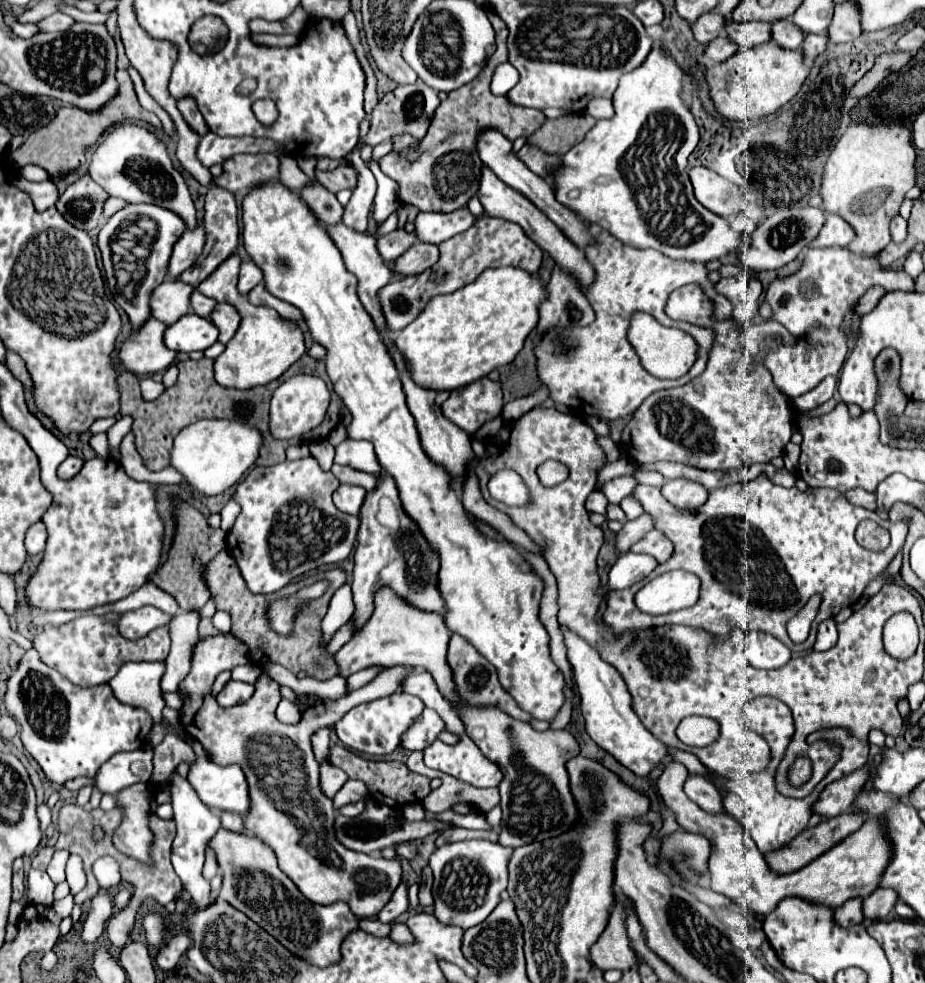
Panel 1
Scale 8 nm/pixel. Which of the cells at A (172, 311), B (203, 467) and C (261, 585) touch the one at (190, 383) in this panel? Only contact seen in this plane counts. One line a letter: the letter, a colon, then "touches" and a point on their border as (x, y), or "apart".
A: apart
B: touches (222, 417)
C: touches (270, 465)

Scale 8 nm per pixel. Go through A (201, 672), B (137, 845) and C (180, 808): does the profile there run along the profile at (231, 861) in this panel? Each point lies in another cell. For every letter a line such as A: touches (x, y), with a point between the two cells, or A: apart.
A: touches (293, 881)
B: apart
C: touches (212, 837)

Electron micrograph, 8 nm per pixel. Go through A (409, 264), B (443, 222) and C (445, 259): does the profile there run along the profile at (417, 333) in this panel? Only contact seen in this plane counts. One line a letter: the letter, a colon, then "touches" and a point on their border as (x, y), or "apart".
A: apart
B: apart
C: touches (461, 287)

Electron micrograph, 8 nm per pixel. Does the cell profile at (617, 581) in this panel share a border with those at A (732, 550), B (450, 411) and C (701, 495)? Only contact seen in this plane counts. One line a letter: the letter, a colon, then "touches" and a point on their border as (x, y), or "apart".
A: touches (632, 584)
B: apart
C: apart

